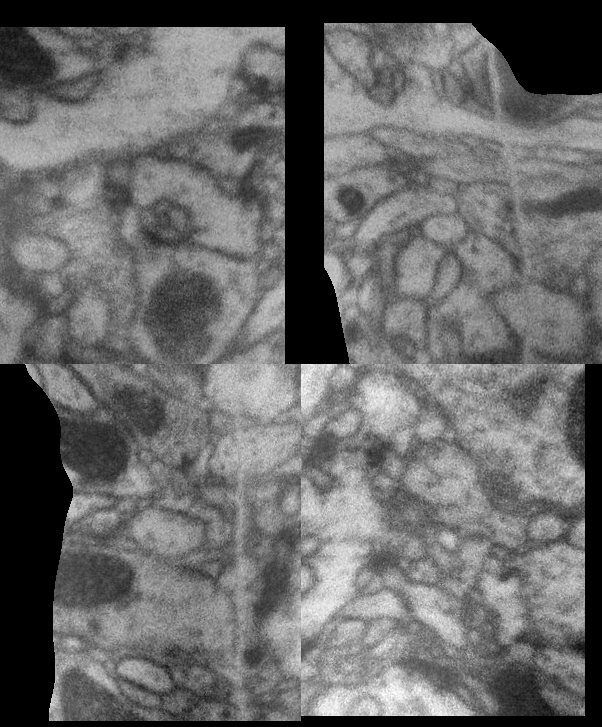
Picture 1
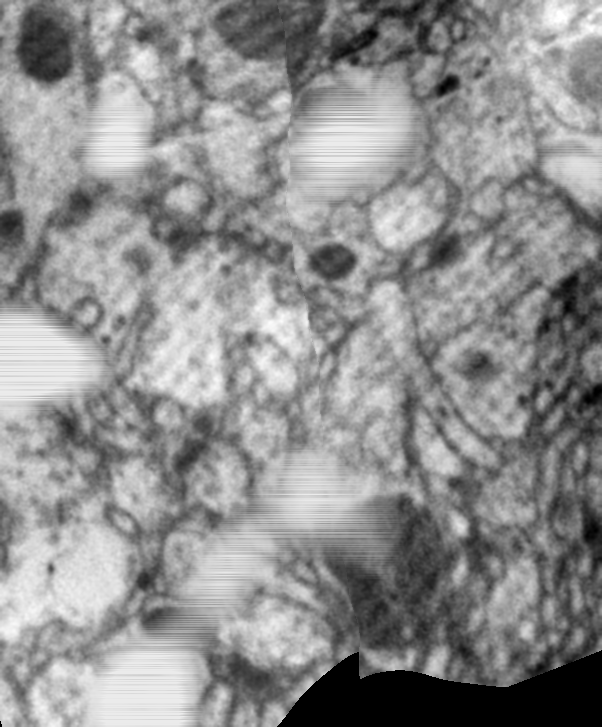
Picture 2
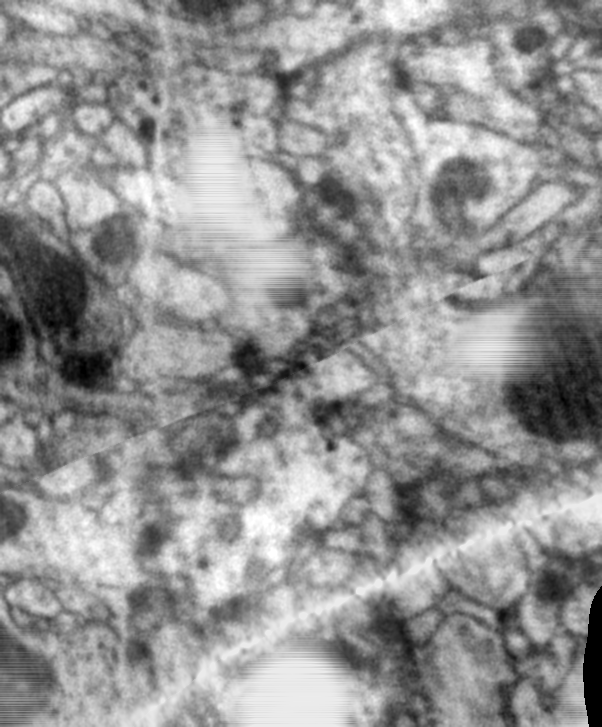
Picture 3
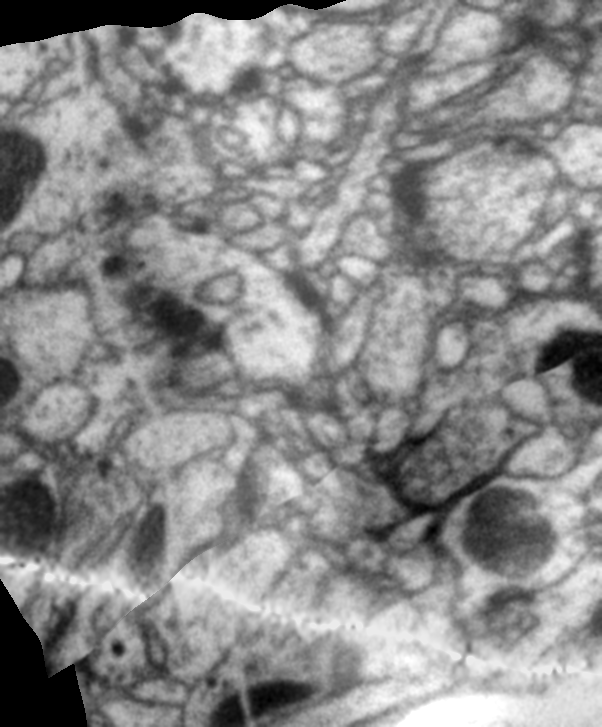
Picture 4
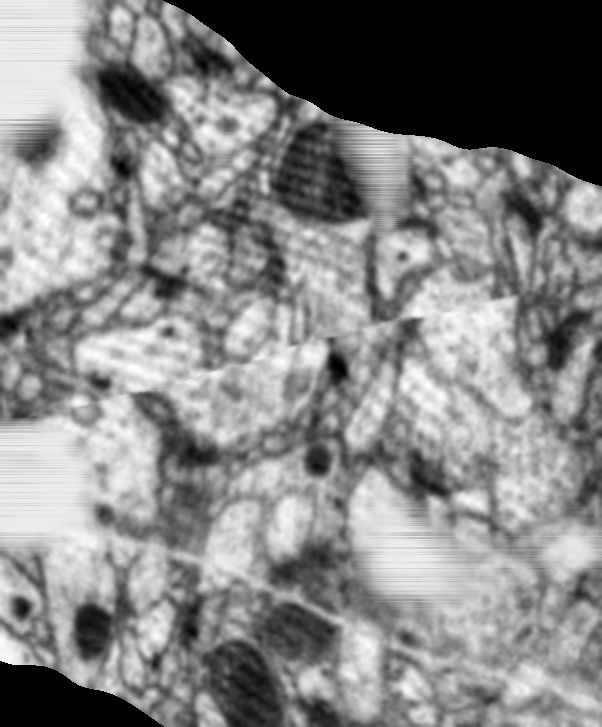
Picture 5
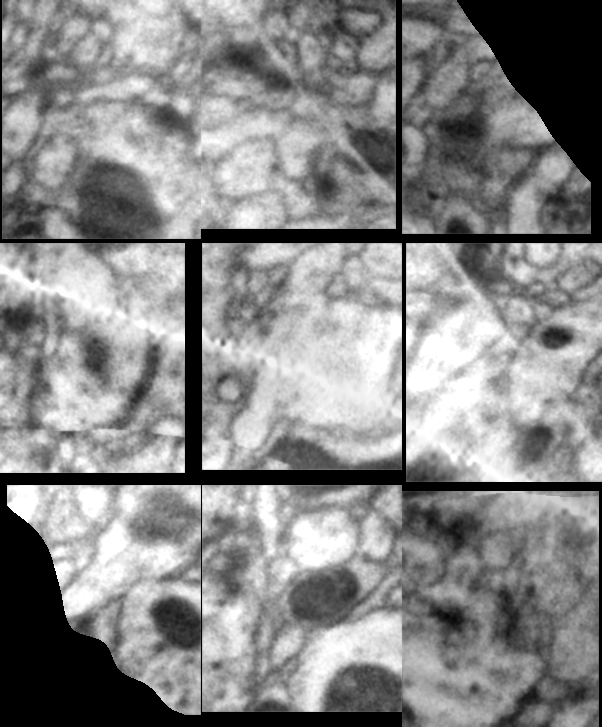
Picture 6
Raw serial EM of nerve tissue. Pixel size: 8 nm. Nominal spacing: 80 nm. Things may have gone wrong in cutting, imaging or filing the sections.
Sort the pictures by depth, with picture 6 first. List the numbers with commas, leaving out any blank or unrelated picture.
6, 5, 2, 3, 1, 4

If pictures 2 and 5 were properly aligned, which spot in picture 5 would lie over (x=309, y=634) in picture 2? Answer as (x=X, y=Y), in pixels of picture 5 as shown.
(x=254, y=116)

